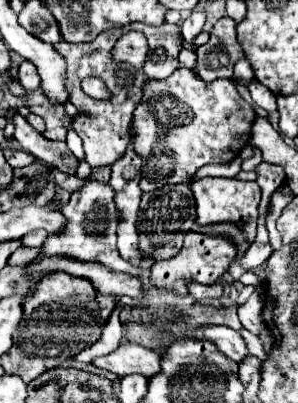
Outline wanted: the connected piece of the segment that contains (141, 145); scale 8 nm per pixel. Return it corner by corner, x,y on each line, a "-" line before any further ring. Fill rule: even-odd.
178,69
168,79
146,79
142,87
142,101
138,103
132,123
134,123
134,151
142,157
142,178
139,186
143,192
154,191
162,188
166,179
174,183
188,183
198,167
206,163
226,163
240,155
242,147
248,143
252,121
256,113
250,103
246,103
238,91
234,79
216,79
216,81
202,81
190,69

